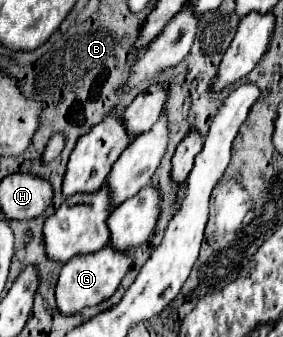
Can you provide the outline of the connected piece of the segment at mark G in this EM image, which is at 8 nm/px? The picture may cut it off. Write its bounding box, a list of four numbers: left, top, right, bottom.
[56,246,132,316]

